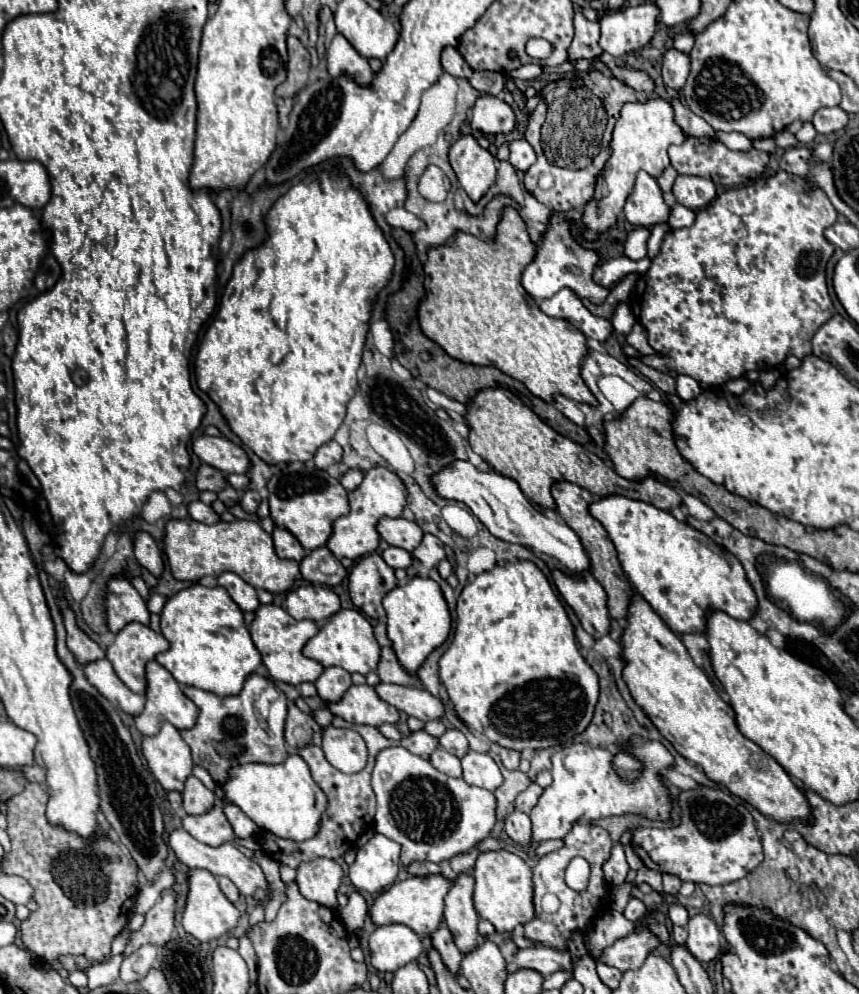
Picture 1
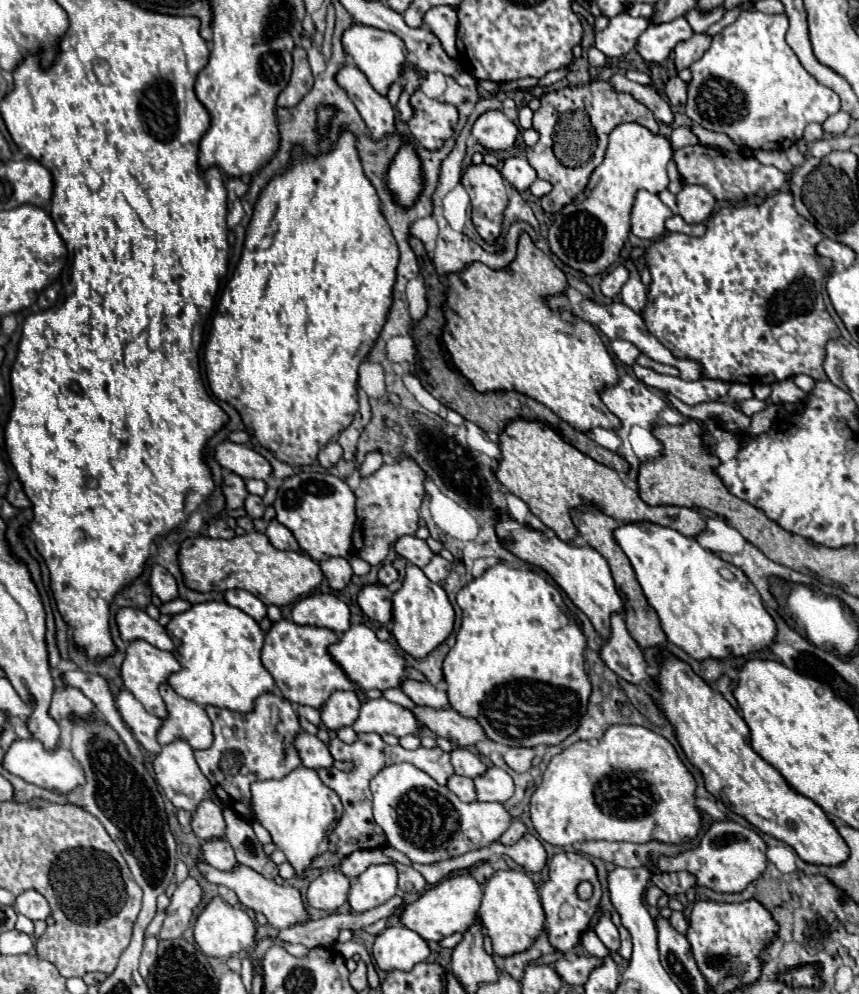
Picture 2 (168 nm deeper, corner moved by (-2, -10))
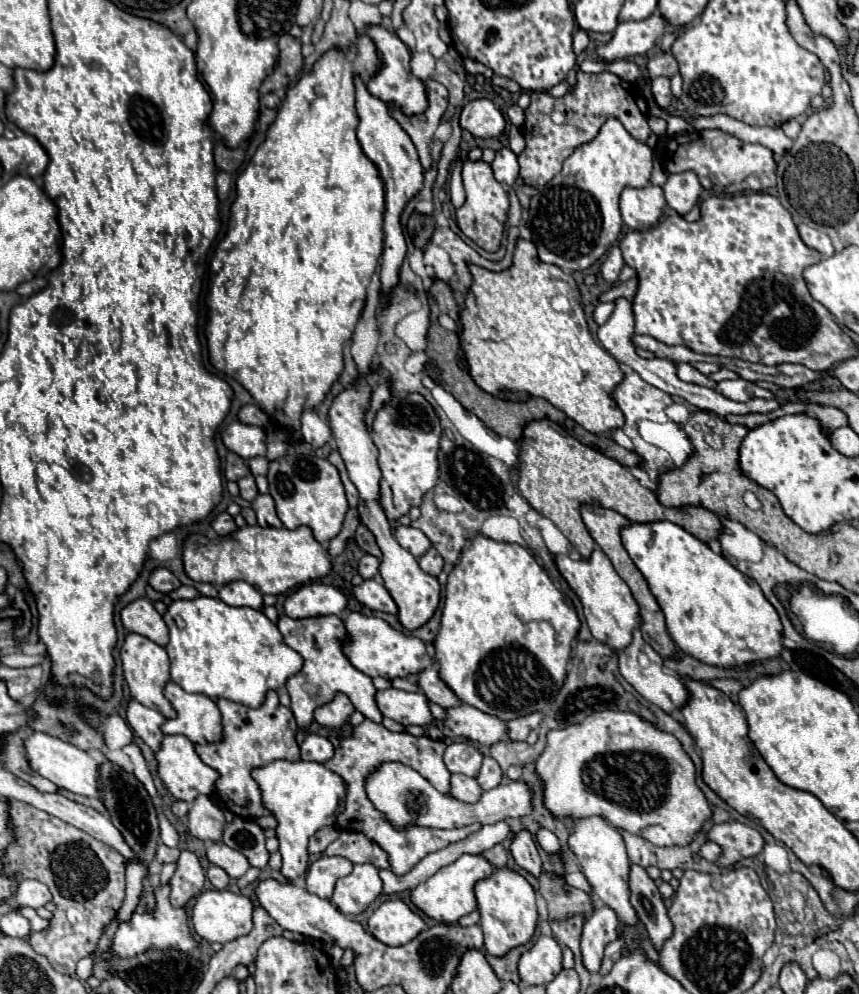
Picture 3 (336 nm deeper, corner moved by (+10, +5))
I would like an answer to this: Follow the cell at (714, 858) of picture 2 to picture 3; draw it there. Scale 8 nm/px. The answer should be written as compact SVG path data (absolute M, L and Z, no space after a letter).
M740 822L714 824L706 836L710 842L716 842L722 848L722 854L714 860L714 864L718 864L720 868L728 868L742 858L756 856L764 846L760 832Z

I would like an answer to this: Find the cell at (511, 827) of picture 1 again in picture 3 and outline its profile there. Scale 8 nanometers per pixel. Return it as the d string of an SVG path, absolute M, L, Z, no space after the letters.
M520 830L516 834L512 834L512 844L510 844L510 854L516 860L516 864L524 870L528 870L532 876L540 876L542 868L540 868L540 856L536 850L536 842L532 832L528 830Z

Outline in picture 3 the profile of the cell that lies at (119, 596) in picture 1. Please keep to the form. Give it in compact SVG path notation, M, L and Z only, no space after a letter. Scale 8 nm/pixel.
M138 598L138 600L130 602L128 606L124 606L120 610L120 620L128 632L142 634L142 636L150 638L152 642L166 646L168 626L164 624L162 616L156 612L156 608L152 606L152 602L148 598Z

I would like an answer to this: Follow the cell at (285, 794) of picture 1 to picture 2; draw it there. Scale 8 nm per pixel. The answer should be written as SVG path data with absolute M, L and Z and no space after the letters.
M298 767L282 779L252 783L252 811L254 821L260 821L268 829L298 879L304 879L312 867L312 859L328 849L328 835L342 815L342 803L336 791L326 787L314 769Z

